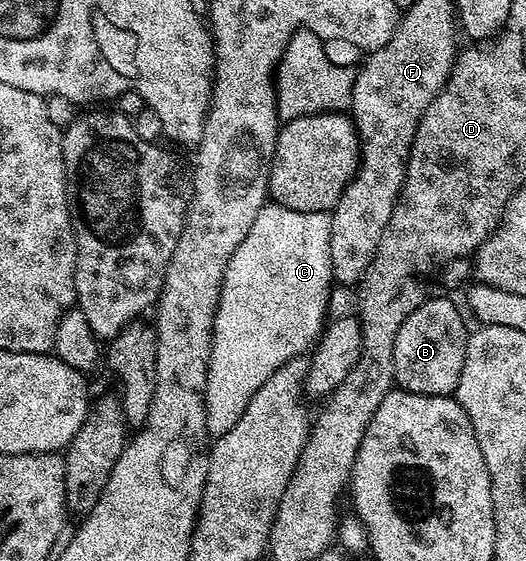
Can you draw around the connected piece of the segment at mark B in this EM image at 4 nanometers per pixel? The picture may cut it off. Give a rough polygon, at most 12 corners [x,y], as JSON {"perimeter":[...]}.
{"perimeter":[[426,297],[395,336],[400,389],[456,391],[470,327]]}

